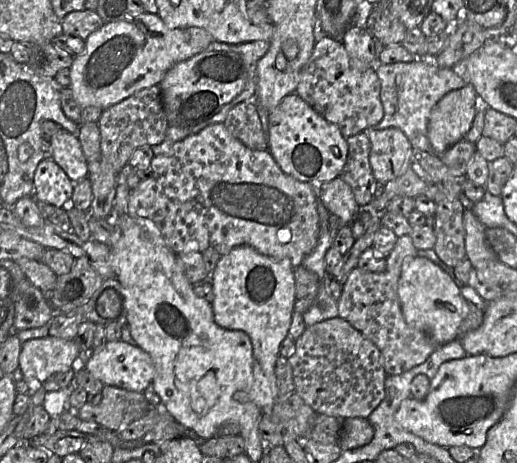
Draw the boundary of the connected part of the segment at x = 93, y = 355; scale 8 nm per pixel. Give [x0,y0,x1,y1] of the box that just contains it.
[84,340,155,393]

